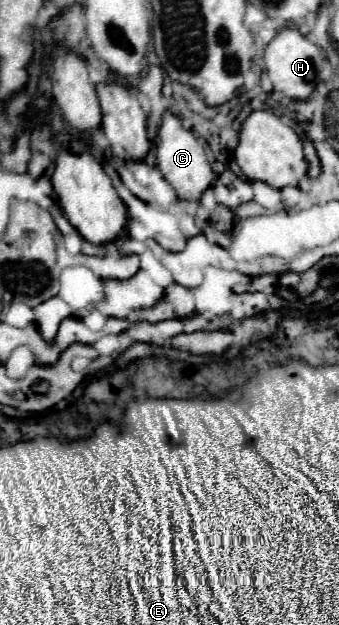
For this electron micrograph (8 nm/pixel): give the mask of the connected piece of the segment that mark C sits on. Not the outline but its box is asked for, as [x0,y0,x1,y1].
[155,111,215,201]

